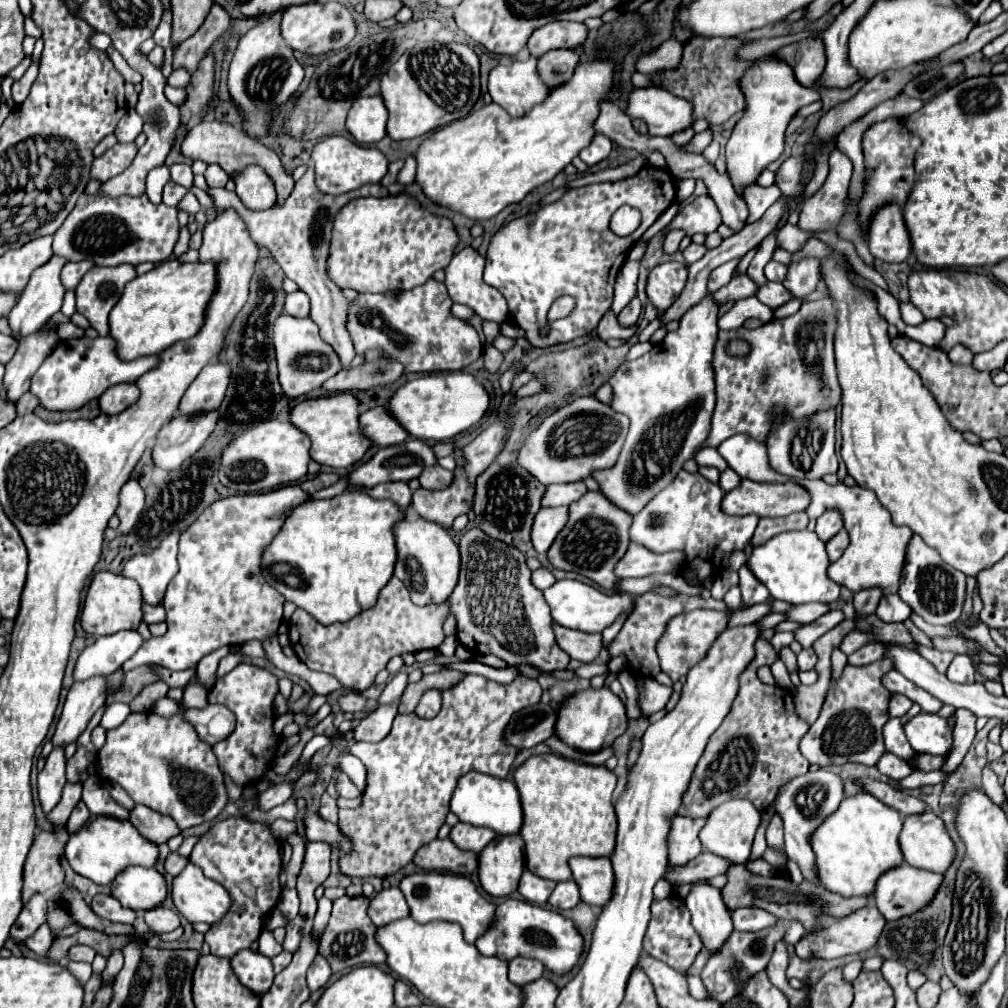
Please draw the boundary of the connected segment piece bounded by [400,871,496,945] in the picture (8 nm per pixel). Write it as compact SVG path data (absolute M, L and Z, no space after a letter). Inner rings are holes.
M416 873L410 877L404 877L400 883L400 889L408 901L410 907L410 917L418 923L430 923L430 921L450 921L450 923L458 923L464 931L464 939L468 943L476 943L476 939L480 939L490 925L496 919L496 905L490 903L488 899L484 899L476 885L462 875L452 875L452 873Z

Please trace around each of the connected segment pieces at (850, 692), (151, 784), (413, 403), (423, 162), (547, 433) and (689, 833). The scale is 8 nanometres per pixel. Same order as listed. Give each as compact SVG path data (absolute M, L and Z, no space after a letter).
M880 659L864 667L854 667L846 665L840 681L834 685L834 689L828 691L828 697L824 701L824 707L820 711L818 721L808 729L800 743L800 753L810 761L820 767L826 765L844 765L848 761L852 763L864 763L864 765L876 765L878 757L884 753L884 741L882 741L882 727L888 721L888 697L890 691L882 687L880 677L892 669L892 661Z
M152 711L132 713L120 727L108 731L106 745L98 753L98 765L100 775L104 779L116 781L136 803L146 805L156 813L170 815L180 831L200 825L204 821L212 821L226 805L224 775L218 769L218 761L212 753L212 747L206 741L202 741L196 735L194 727L186 723L180 715L160 717Z
M470 373L424 375L404 383L390 399L388 409L416 439L448 441L454 435L474 427L488 411L490 395L480 381Z
M594 61L582 63L576 67L572 79L556 87L544 103L536 105L524 117L512 119L500 105L490 103L478 111L468 113L460 121L452 121L446 127L438 129L428 137L414 153L416 159L416 183L422 193L436 205L456 211L468 219L490 219L496 217L502 209L512 203L520 203L534 187L554 179L578 153L584 149L596 131L592 129L594 119L598 117L598 103L604 99L612 87L612 63Z
M594 395L576 397L564 407L552 411L534 431L528 433L516 451L516 461L542 485L580 481L594 469L608 469L616 463L626 431L628 417L598 401Z
M676 815L676 821L672 821L672 833L668 839L668 863L672 865L684 865L696 855L702 853L702 845L698 839L700 829L704 827L704 819L690 819Z

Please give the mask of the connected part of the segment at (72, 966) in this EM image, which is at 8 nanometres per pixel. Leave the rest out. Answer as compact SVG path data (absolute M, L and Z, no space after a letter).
M68 963L68 971L82 983L82 985L86 985L88 983L88 979L90 979L90 975L92 975L92 967L88 965L88 963Z

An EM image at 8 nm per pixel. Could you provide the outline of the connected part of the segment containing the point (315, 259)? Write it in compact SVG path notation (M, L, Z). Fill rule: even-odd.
M308 167L308 171L294 183L294 189L286 197L286 201L282 205L274 203L272 207L268 207L264 211L248 209L234 191L228 191L224 187L210 189L208 193L214 197L216 207L234 209L236 213L240 213L240 217L244 219L244 223L250 231L250 237L258 245L266 247L272 253L272 257L276 259L276 263L282 267L286 277L292 279L302 291L308 293L308 297L312 301L310 319L318 325L320 337L324 337L324 341L338 353L342 369L346 369L350 365L350 361L354 359L352 339L348 337L348 331L344 329L344 317L346 317L350 301L344 299L340 293L340 287L336 283L332 283L328 279L328 275L324 275L324 259L328 257L332 217L336 215L340 205L344 205L346 201L350 201L354 197L368 197L368 195L386 197L388 189L382 183L374 183L374 185L364 185L356 191L348 191L344 195L326 195L316 189L314 171L312 171L312 167Z

